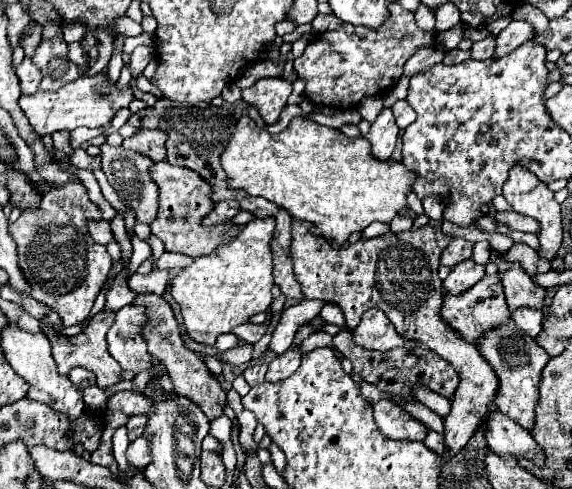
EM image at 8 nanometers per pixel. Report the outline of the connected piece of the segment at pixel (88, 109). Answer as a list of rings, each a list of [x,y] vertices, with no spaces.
[[[97,74],[97,76],[81,76],[81,78],[65,84],[63,88],[55,90],[55,92],[37,90],[31,96],[21,94],[19,108],[27,116],[33,132],[39,138],[43,138],[43,136],[53,134],[57,130],[75,130],[79,126],[103,128],[103,126],[107,126],[111,122],[115,112],[119,108],[123,108],[123,106],[129,106],[129,102],[133,98],[135,96],[131,92],[131,86],[127,86],[125,90],[117,90],[115,84],[109,86],[109,78],[105,78],[103,74]]]

